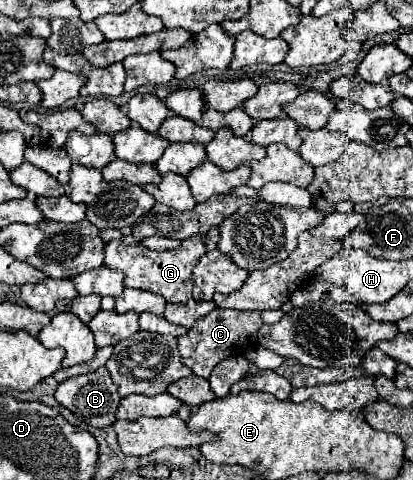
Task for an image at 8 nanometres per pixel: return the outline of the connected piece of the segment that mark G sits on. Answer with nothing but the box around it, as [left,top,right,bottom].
[103,236,207,302]

